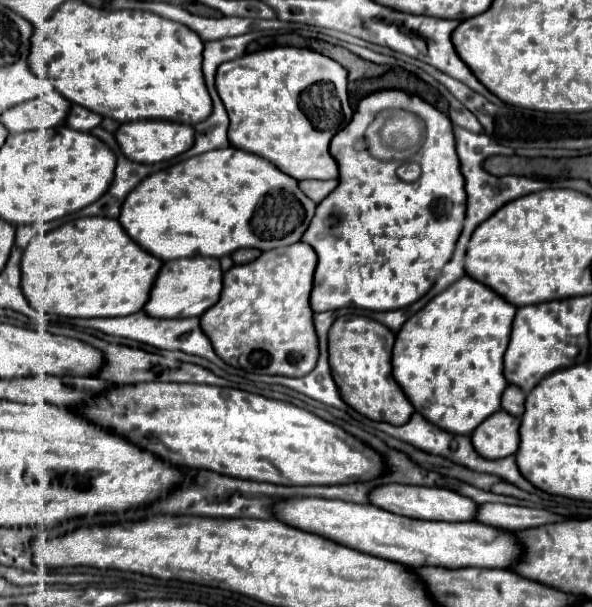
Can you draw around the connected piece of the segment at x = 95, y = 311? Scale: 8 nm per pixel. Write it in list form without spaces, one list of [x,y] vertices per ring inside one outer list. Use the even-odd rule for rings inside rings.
[[[81,217],[37,235],[21,257],[21,291],[41,313],[63,317],[115,317],[141,311],[161,261],[131,241],[117,219]]]

